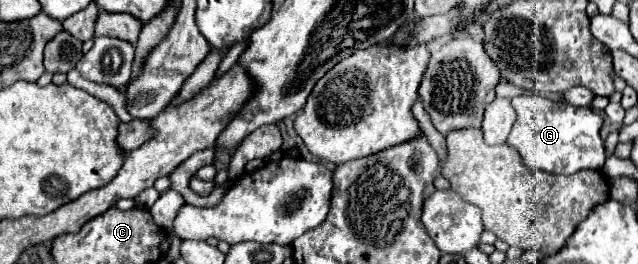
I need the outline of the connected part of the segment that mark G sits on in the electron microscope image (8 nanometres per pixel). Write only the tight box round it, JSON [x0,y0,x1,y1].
[508,94,606,174]

